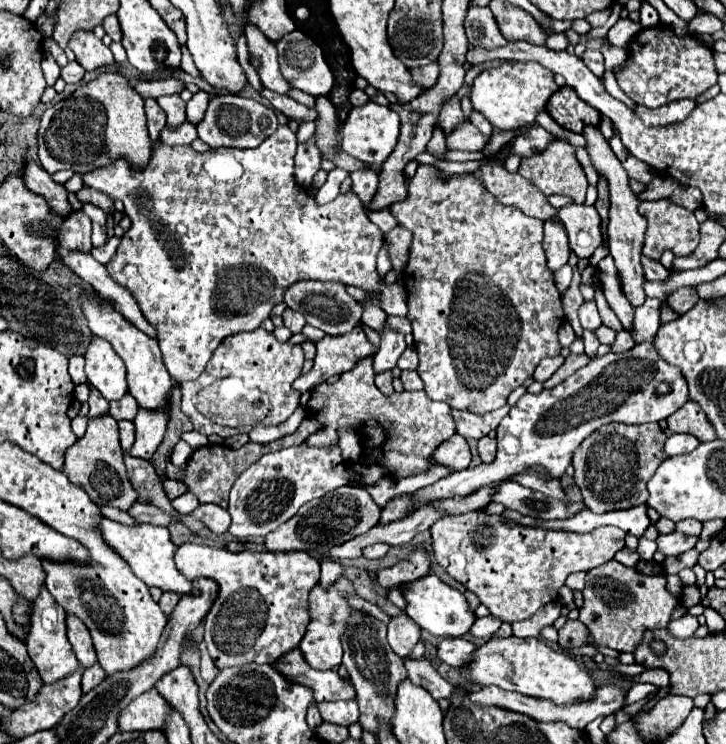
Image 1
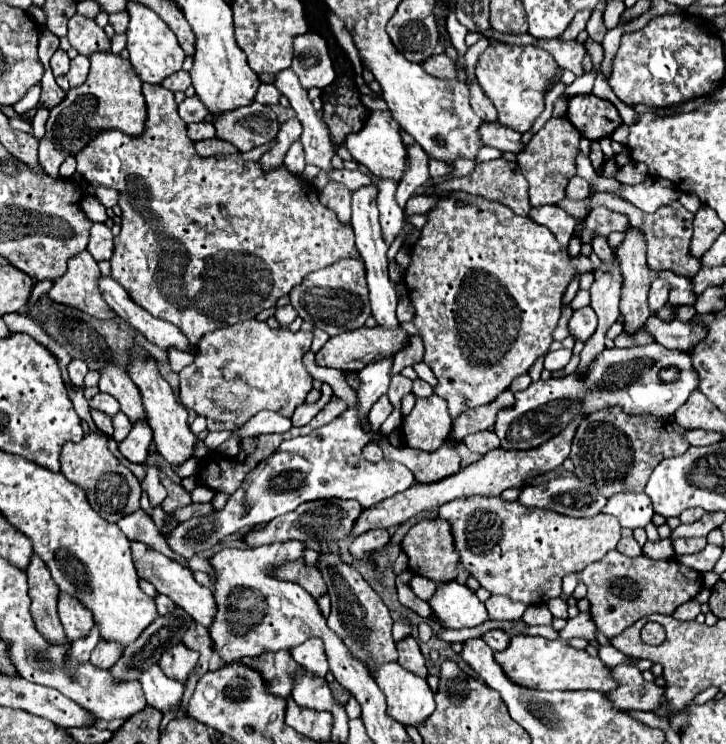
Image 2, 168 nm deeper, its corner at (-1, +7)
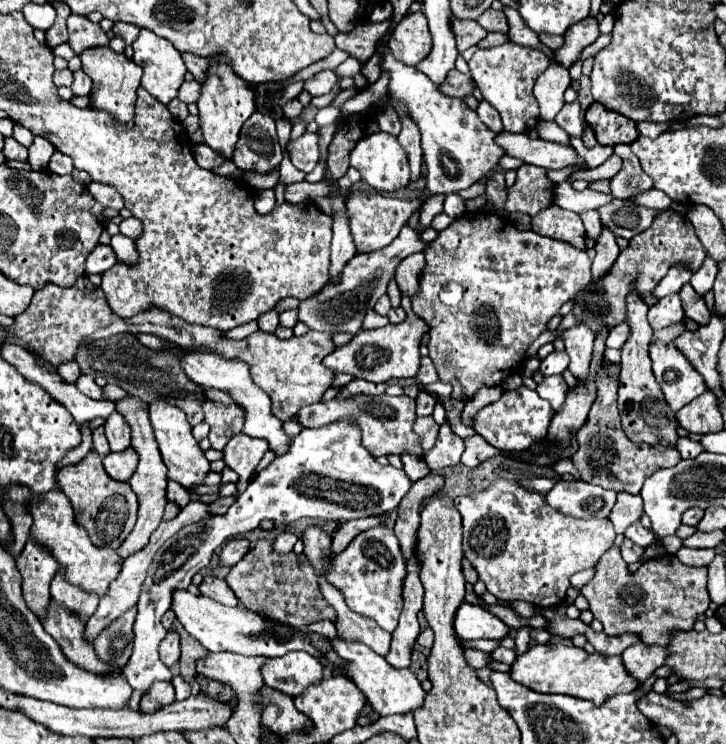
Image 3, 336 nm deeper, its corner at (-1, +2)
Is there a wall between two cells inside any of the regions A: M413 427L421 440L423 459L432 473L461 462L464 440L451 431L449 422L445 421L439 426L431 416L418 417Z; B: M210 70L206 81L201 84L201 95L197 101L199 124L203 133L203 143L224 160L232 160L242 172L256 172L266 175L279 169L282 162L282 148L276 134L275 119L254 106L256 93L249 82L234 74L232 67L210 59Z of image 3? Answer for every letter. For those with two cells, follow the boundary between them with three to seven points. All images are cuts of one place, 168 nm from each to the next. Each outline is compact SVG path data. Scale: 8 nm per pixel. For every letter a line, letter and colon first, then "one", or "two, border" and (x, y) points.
A: two, border (440, 426), (434, 444), (428, 451), (423, 452)
B: two, border (258, 109), (243, 123), (234, 145), (232, 159)

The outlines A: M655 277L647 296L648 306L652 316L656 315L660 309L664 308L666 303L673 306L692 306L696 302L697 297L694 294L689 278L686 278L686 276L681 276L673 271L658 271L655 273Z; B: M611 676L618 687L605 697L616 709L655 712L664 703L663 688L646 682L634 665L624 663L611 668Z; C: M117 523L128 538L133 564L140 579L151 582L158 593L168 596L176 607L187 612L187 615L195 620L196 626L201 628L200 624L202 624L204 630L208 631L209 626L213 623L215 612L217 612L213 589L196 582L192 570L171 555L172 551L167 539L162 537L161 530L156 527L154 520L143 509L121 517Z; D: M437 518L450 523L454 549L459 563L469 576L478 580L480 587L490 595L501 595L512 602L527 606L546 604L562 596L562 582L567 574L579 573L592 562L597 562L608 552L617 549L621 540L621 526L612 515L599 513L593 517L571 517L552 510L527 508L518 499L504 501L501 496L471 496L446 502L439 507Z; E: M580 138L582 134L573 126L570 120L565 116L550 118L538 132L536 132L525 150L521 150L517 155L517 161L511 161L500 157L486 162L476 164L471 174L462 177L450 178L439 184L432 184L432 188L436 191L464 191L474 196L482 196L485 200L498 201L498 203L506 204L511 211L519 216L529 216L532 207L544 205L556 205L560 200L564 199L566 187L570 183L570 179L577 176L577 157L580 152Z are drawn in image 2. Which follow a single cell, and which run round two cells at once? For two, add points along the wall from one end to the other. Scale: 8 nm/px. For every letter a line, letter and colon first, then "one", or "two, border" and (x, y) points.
A: two, border (656, 278), (664, 280), (668, 285), (669, 302)
B: one
C: two, border (129, 541), (131, 539), (138, 539), (149, 543), (165, 555), (170, 555)
D: one
E: two, border (517, 161), (521, 174), (528, 184), (528, 199), (533, 206)

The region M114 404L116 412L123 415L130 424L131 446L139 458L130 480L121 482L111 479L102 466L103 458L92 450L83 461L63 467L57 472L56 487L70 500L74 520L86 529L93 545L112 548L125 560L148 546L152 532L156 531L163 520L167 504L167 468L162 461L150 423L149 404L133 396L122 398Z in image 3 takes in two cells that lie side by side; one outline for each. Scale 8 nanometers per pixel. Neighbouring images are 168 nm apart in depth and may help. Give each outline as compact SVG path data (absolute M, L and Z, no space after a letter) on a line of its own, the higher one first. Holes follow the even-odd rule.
M128 396L122 398L121 401L115 402L115 410L124 416L127 423L131 427L131 446L137 453L139 463L132 477L127 482L129 483L135 497L138 500L137 521L132 528L132 531L126 537L126 540L116 549L116 554L125 560L131 554L137 553L141 549L148 546L152 532L156 531L158 525L163 520L163 513L167 504L166 488L167 488L167 468L162 461L162 456L158 450L158 445L154 437L154 431L149 419L149 404L139 399L139 397Z
M92 450L83 461L63 467L57 472L56 487L70 500L74 520L86 529L93 545L116 550L126 540L137 521L138 500L128 482L114 481L106 474L102 460Z

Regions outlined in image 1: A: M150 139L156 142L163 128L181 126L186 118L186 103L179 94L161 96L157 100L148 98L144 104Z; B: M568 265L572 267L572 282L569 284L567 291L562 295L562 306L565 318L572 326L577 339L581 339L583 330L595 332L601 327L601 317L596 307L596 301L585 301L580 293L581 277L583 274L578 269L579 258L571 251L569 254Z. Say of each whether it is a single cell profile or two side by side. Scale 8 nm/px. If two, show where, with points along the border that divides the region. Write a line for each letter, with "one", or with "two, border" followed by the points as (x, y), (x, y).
A: two, border (156, 100), (158, 106), (165, 114), (166, 125)
B: two, border (585, 301), (577, 309), (578, 322), (583, 329)

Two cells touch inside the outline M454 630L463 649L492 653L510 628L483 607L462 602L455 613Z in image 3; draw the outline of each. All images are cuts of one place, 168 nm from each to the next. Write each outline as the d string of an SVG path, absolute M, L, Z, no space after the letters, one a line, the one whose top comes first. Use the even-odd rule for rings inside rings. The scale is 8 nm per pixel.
M462 602L455 613L454 630L459 640L503 640L510 628L487 609Z
M478 639L478 640L459 640L463 649L477 649L485 653L492 653L499 646L501 640Z

